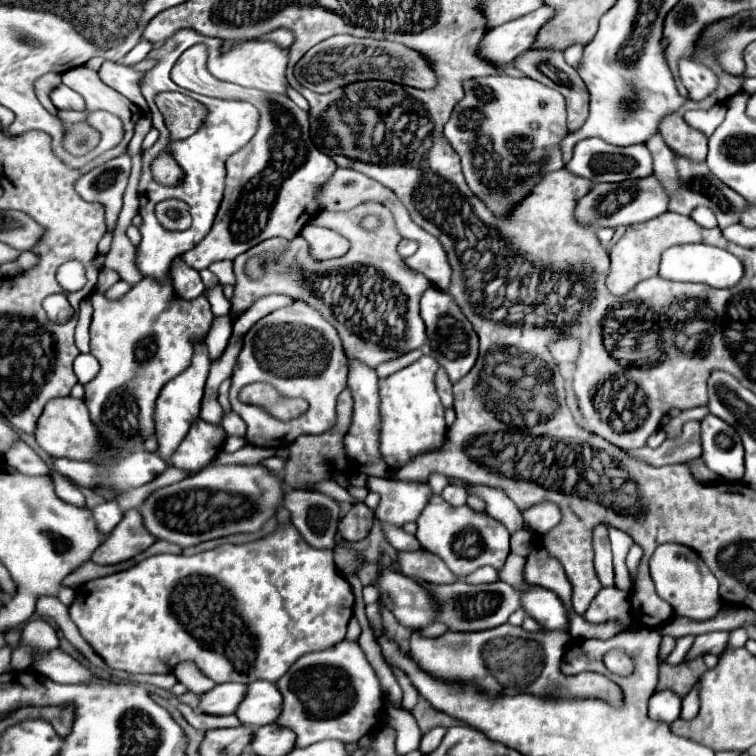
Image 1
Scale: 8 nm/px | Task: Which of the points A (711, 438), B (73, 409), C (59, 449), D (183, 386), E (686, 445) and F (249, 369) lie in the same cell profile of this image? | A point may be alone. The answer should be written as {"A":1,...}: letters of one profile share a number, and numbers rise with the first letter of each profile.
{"A":1,"B":2,"C":2,"D":3,"E":4,"F":5}

